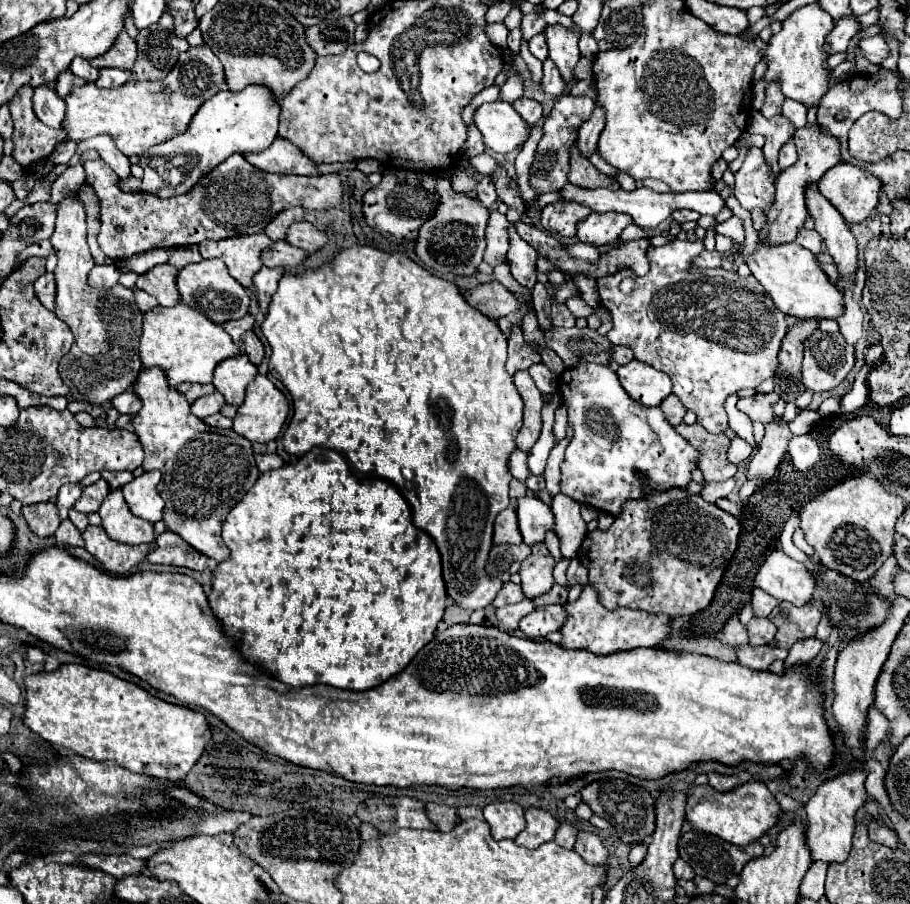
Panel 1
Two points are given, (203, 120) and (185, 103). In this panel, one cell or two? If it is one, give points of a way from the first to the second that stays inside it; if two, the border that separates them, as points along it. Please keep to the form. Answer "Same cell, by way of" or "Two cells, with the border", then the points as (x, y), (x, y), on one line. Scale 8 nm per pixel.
Two cells, with the border (151, 146), (156, 146), (172, 138), (175, 134), (180, 134), (187, 130), (193, 116), (199, 111), (203, 102), (212, 98), (223, 87)

